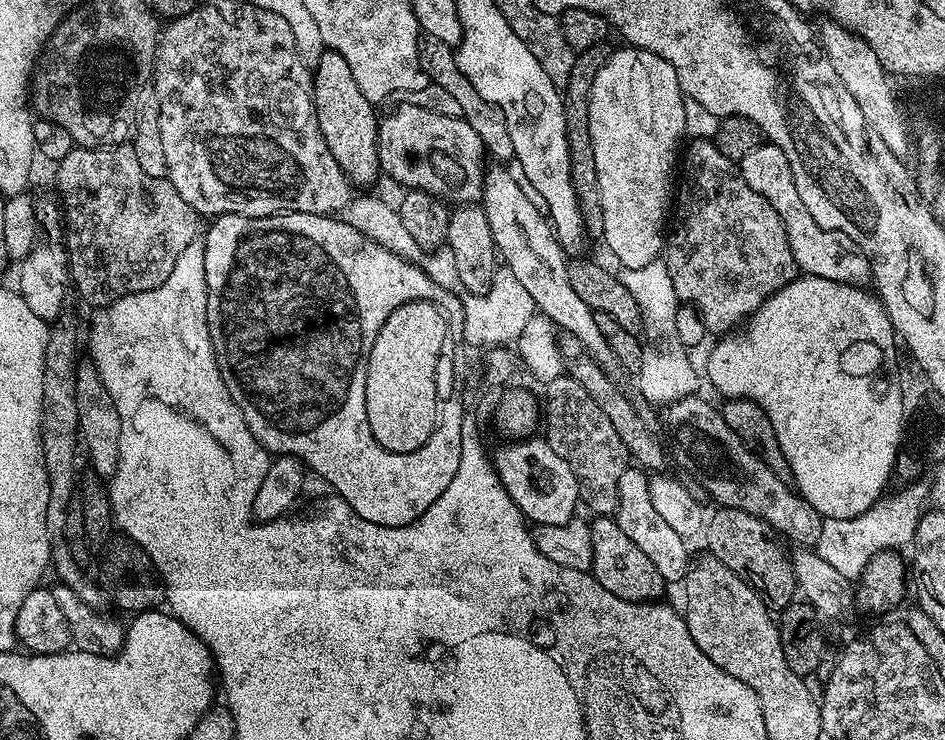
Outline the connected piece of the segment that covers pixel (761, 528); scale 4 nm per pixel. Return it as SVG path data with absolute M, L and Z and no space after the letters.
M723 506L715 509L717 512L707 517L703 526L707 551L712 552L723 565L742 578L764 600L769 609L783 610L797 599L798 589L796 575L792 565L792 557L785 541L781 539L775 528L749 512L737 508Z

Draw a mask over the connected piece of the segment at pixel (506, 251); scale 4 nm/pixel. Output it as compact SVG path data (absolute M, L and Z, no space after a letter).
M492 167L484 173L482 207L490 222L490 234L496 243L499 259L512 271L514 278L522 282L522 290L530 294L539 315L548 318L560 332L576 336L578 342L586 346L586 350L598 363L606 370L611 369L614 364L612 347L602 334L597 313L593 312L590 306L586 306L586 302L578 298L574 286L570 286L570 260L560 249L547 215L542 211L541 205L526 191L525 185L504 169L507 167Z

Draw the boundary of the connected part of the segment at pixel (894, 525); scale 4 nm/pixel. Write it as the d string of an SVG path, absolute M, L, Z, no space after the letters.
M898 492L891 496L881 497L870 510L864 511L854 518L828 518L824 517L822 531L814 551L825 562L833 566L838 574L851 580L859 579L865 566L877 553L883 551L886 540L901 540L909 545L916 534L915 517L910 518L910 496L906 492Z

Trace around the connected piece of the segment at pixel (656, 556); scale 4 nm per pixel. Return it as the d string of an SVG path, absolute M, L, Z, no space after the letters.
M639 466L626 468L618 480L618 504L614 518L618 526L622 526L626 538L636 543L642 554L646 554L646 558L654 562L654 567L658 569L658 574L662 574L664 581L669 585L679 585L687 574L690 553L688 554L688 548L684 545L687 544L685 537L676 534L673 527L654 510L653 501L650 499L649 479L649 473Z

